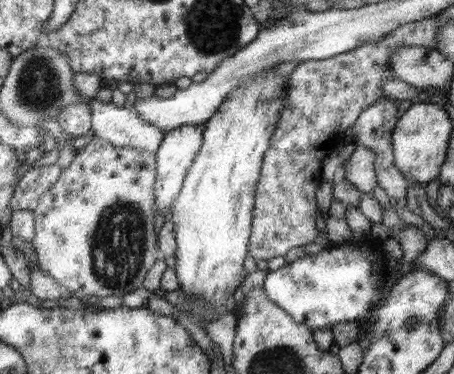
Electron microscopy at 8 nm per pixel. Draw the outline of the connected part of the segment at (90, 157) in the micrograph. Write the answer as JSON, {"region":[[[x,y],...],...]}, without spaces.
{"region":[[[95,137],[86,147],[84,147],[77,155],[70,167],[63,170],[58,181],[47,191],[41,199],[39,199],[37,207],[32,211],[34,214],[35,237],[32,244],[36,250],[38,269],[44,275],[53,277],[57,283],[65,286],[71,293],[78,298],[87,297],[88,295],[96,295],[102,298],[108,295],[117,295],[123,297],[130,294],[135,289],[141,287],[147,271],[151,265],[155,265],[157,259],[157,233],[155,233],[155,205],[157,203],[157,156],[150,152],[138,151],[137,148],[114,147],[102,138]]]}

